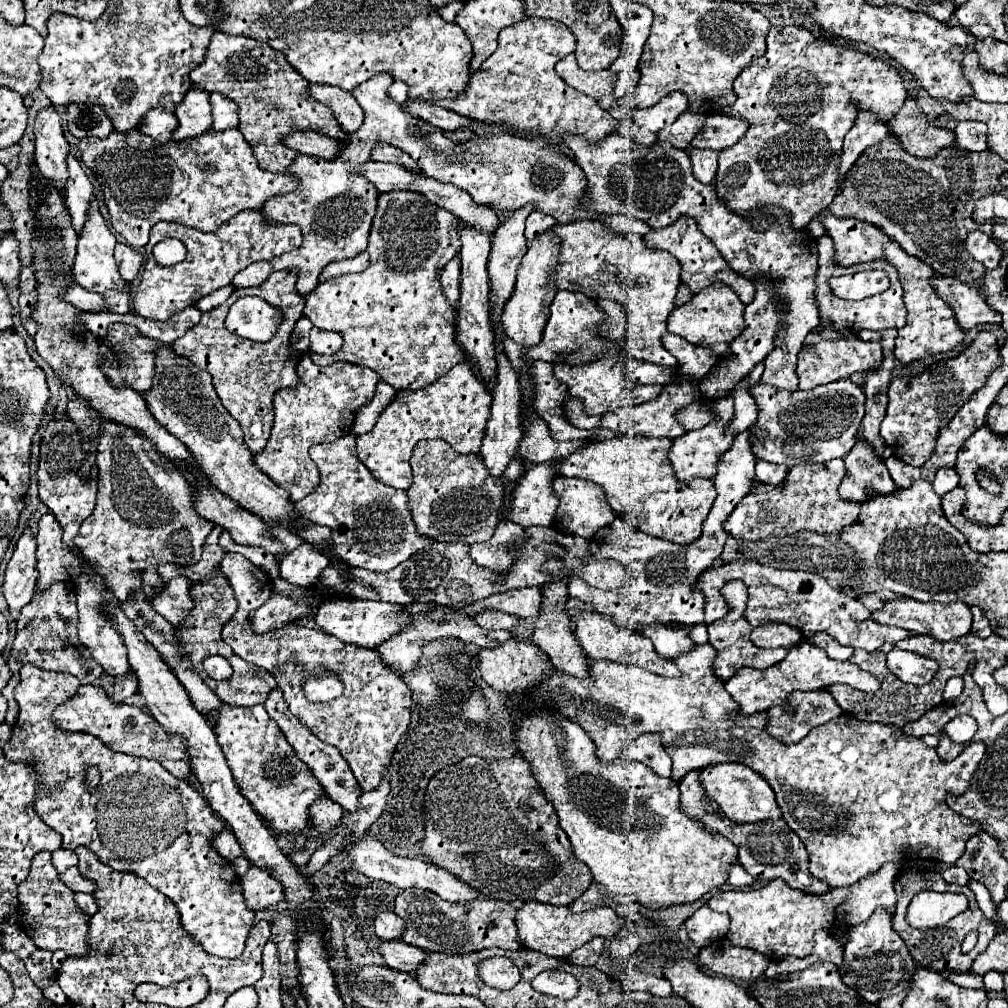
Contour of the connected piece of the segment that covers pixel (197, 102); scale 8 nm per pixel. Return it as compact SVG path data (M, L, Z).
M192 88L182 104L176 108L178 126L172 132L174 142L184 142L194 136L202 136L212 126L212 114L210 114L210 94L202 92L198 88Z

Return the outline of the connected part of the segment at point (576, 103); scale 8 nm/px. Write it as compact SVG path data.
M526 18L500 32L496 52L470 76L462 96L428 102L474 120L544 134L558 146L564 146L564 134L580 134L594 144L614 132L616 120L610 118L594 98L566 86L566 82L554 72L554 64L562 56L574 52L574 48L574 36L564 24L546 18Z

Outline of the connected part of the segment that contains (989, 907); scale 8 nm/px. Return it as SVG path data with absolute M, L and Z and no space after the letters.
M970 880L970 884L968 884L968 888L976 894L976 902L978 902L978 906L980 906L980 910L984 912L984 916L986 918L990 918L990 920L996 920L996 912L994 912L994 908L996 908L996 904L992 902L992 898L990 898L990 894L986 892L986 888L982 886L982 884L978 884L978 882L974 882L974 880Z

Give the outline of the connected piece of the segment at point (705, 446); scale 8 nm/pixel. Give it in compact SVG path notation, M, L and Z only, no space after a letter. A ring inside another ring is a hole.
M732 396L714 400L710 406L712 406L714 412L718 414L718 420L710 422L710 424L708 424L706 428L702 428L702 430L694 430L694 432L682 434L682 436L676 438L674 444L672 444L670 462L672 462L672 466L674 466L676 476L678 476L680 480L684 480L684 482L688 482L688 480L692 480L692 478L698 478L698 476L702 476L702 478L714 476L714 474L716 474L716 460L720 458L720 454L722 454L724 450L730 448L730 444L732 444L732 440L734 440L734 434L730 434L730 432L724 430L726 422L728 422L728 420L732 418L732 414L734 414L734 400L732 400Z

